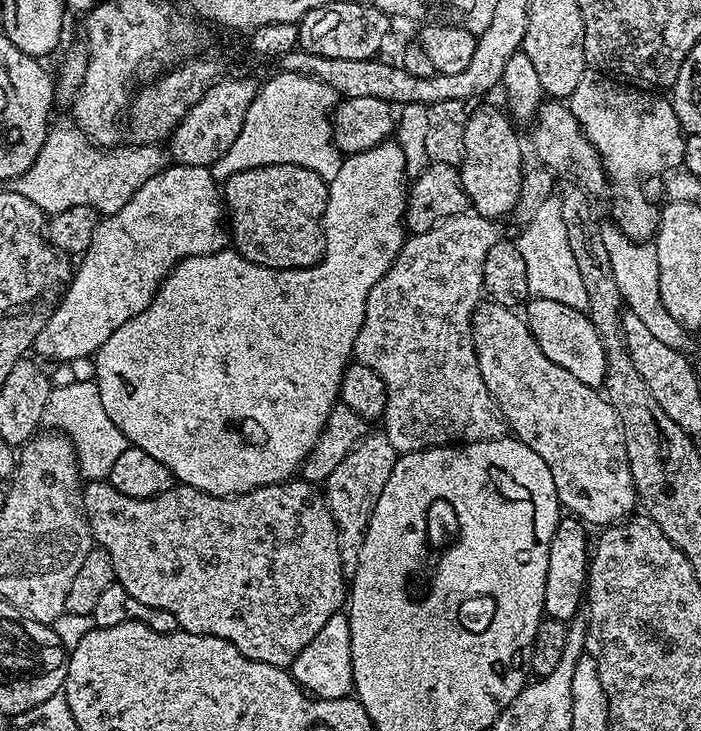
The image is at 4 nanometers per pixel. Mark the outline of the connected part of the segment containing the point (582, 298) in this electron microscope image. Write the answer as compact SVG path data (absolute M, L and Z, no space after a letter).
M552 195L540 207L537 216L521 229L517 244L526 263L527 288L535 299L559 302L564 306L585 311L589 304L589 294L579 273L578 260L570 247L570 234L567 233L563 217L562 200Z

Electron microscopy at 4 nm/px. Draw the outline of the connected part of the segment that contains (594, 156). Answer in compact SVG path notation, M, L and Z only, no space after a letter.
M548 98L540 105L540 109L535 114L534 125L536 129L532 132L532 144L536 147L536 152L540 155L539 163L546 169L551 169L555 175L561 176L566 174L572 176L573 180L579 187L584 189L590 196L602 193L606 186L608 187L607 172L604 171L604 162L601 160L598 150L590 142L590 138L586 138L586 134L580 125L579 115L575 111L572 112L567 108L567 103L561 102L556 98Z

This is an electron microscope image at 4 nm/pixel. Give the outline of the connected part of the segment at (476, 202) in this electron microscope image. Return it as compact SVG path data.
M488 102L477 103L480 105L469 111L466 122L466 154L464 161L458 167L471 211L477 216L485 216L487 220L499 221L500 216L507 217L514 210L515 203L518 202L526 171L525 165L520 165L524 160L524 152L520 149L520 136L516 133L517 125L510 119L509 113L504 110L499 112L494 105L484 103Z

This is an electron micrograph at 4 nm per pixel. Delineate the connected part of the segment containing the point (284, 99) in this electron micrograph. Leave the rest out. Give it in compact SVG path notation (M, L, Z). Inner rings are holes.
M277 71L273 80L259 85L254 102L248 107L246 122L234 146L213 164L217 181L229 180L242 170L275 164L293 164L314 170L331 182L338 175L342 153L332 134L332 118L338 103L337 92L314 77Z

